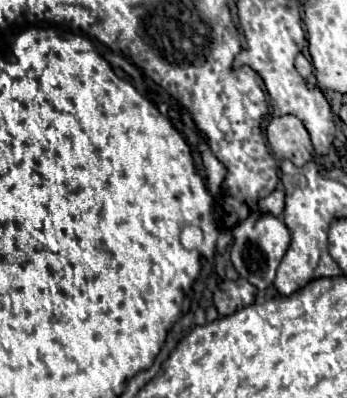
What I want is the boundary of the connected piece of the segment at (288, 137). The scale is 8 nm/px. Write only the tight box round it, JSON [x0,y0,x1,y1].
[267,116,313,166]

